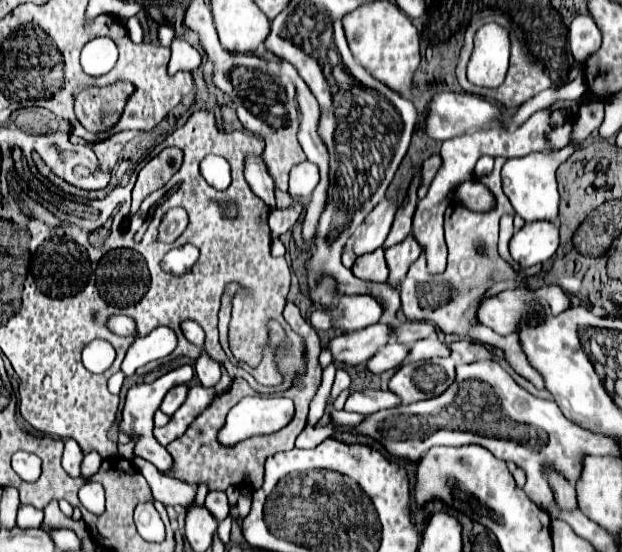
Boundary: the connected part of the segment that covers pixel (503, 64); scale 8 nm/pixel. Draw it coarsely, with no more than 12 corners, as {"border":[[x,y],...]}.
{"border":[[487,23],[474,35],[467,79],[499,87],[509,31]]}

